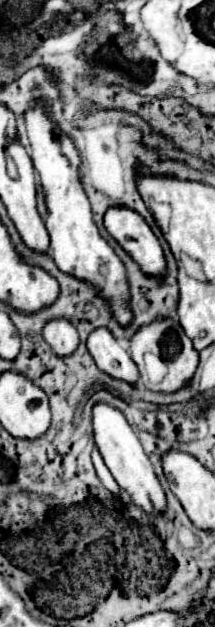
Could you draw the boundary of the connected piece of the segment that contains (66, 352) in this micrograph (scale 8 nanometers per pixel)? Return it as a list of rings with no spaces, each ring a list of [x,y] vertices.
[[[62,318],[48,322],[42,330],[42,336],[56,356],[70,356],[80,344],[76,328],[68,320],[62,320]]]

